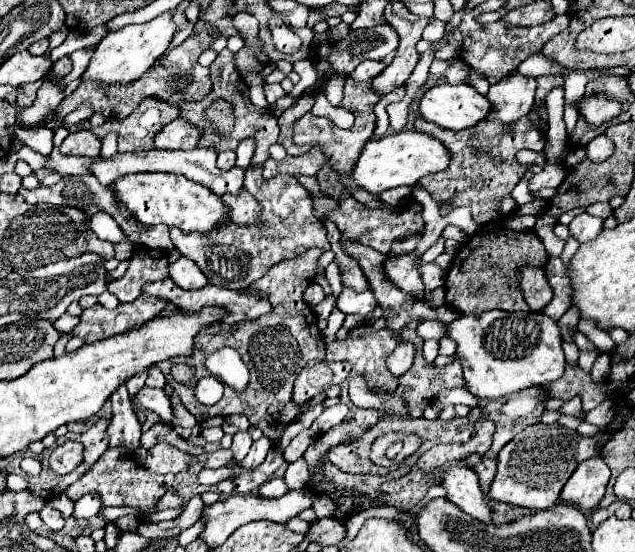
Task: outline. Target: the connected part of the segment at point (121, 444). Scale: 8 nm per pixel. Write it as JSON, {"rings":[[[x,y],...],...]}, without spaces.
{"rings":[[[121,384],[121,388],[111,394],[111,404],[113,404],[113,418],[107,428],[109,450],[117,448],[121,452],[121,456],[127,456],[135,448],[139,448],[141,422],[137,420],[137,414],[133,410],[125,384]]]}

